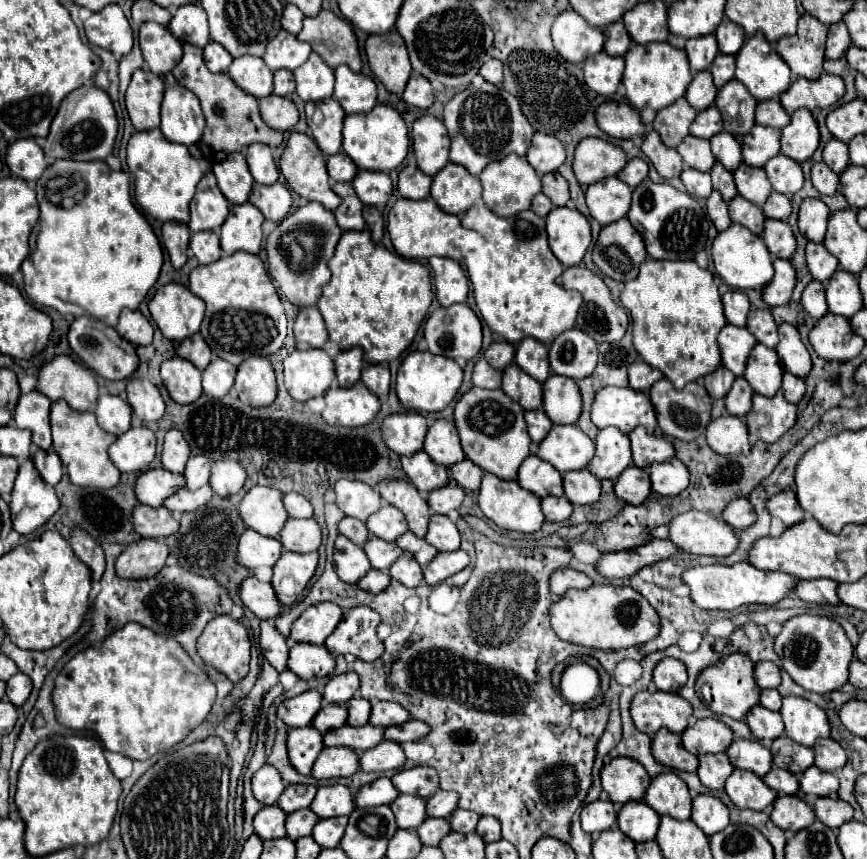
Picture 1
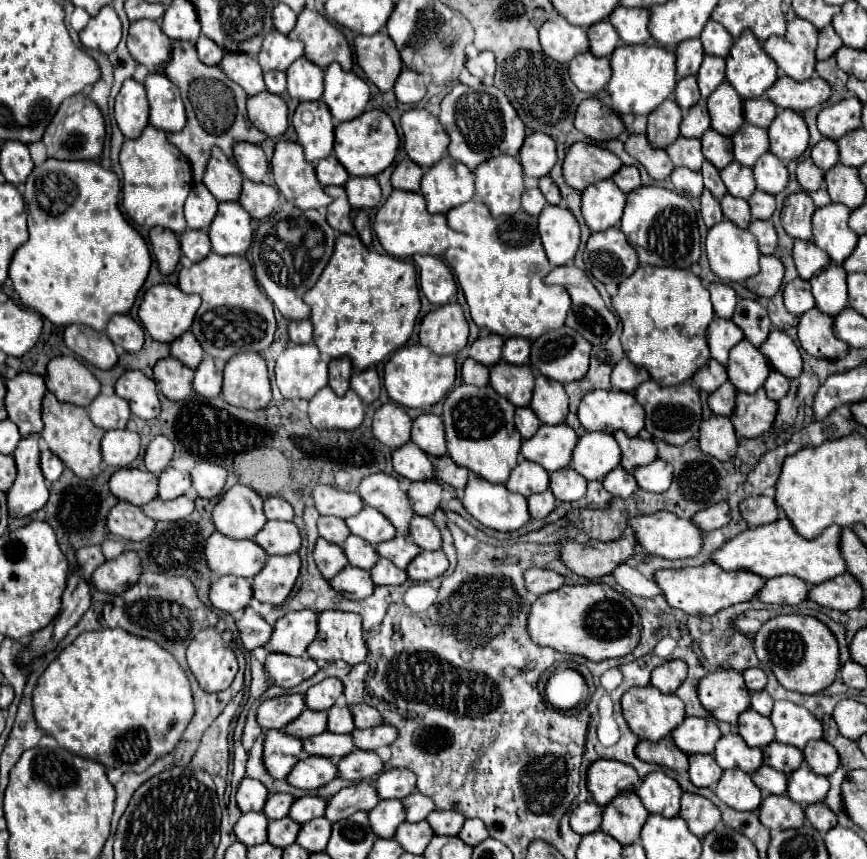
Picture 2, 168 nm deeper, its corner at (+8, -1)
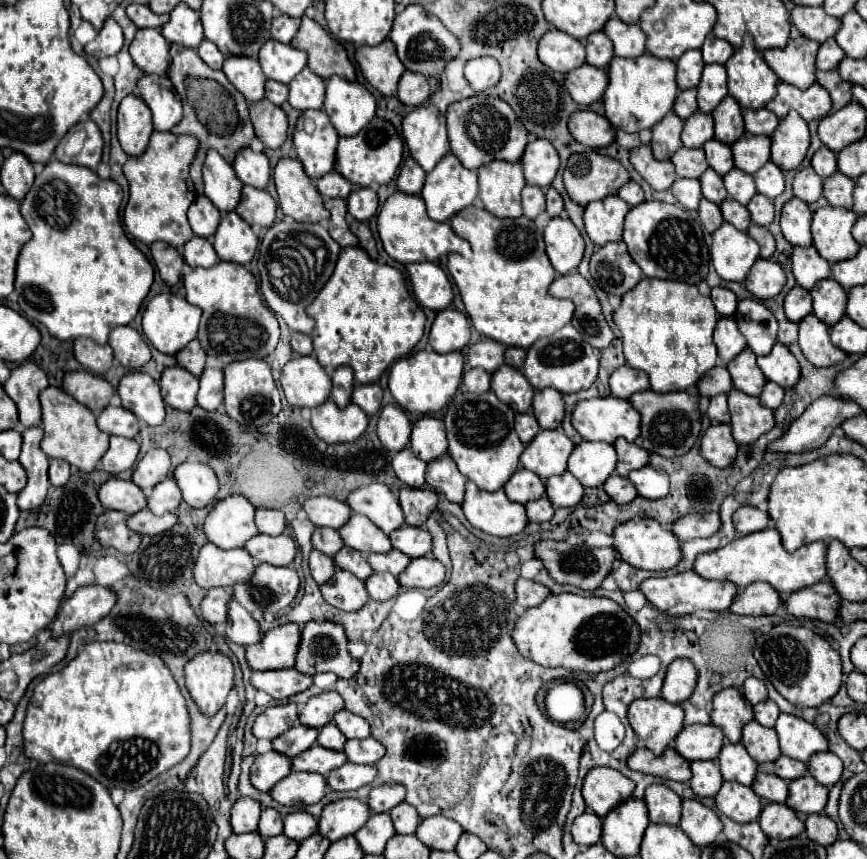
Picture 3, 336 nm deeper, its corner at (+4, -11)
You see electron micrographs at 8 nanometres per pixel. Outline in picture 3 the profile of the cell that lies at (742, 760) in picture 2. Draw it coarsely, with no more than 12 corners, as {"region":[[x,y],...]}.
{"region":[[726,744],[718,762],[724,780],[754,780],[758,764],[742,744]]}

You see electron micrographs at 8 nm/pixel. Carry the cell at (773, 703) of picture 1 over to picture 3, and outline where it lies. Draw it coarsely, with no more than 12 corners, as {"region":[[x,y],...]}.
{"region":[[772,700],[754,706],[754,720],[774,728],[780,710]]}

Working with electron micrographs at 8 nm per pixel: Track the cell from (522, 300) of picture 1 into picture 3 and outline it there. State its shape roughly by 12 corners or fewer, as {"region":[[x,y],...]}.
{"region":[[526,216],[450,218],[472,246],[448,270],[472,326],[530,348],[572,320]]}

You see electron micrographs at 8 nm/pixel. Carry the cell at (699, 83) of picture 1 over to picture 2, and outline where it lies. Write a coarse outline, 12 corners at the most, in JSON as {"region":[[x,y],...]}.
{"region":[[696,76],[678,80],[674,96],[688,112],[700,100]]}

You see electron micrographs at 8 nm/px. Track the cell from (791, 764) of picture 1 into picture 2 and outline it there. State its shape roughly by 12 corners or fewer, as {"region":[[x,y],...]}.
{"region":[[776,742],[764,752],[764,764],[790,776],[804,762],[800,748]]}

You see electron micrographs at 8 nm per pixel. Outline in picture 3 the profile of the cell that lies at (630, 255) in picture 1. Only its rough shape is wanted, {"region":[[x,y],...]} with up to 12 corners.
{"region":[[624,242],[598,248],[590,274],[606,294],[624,296],[642,278]]}

